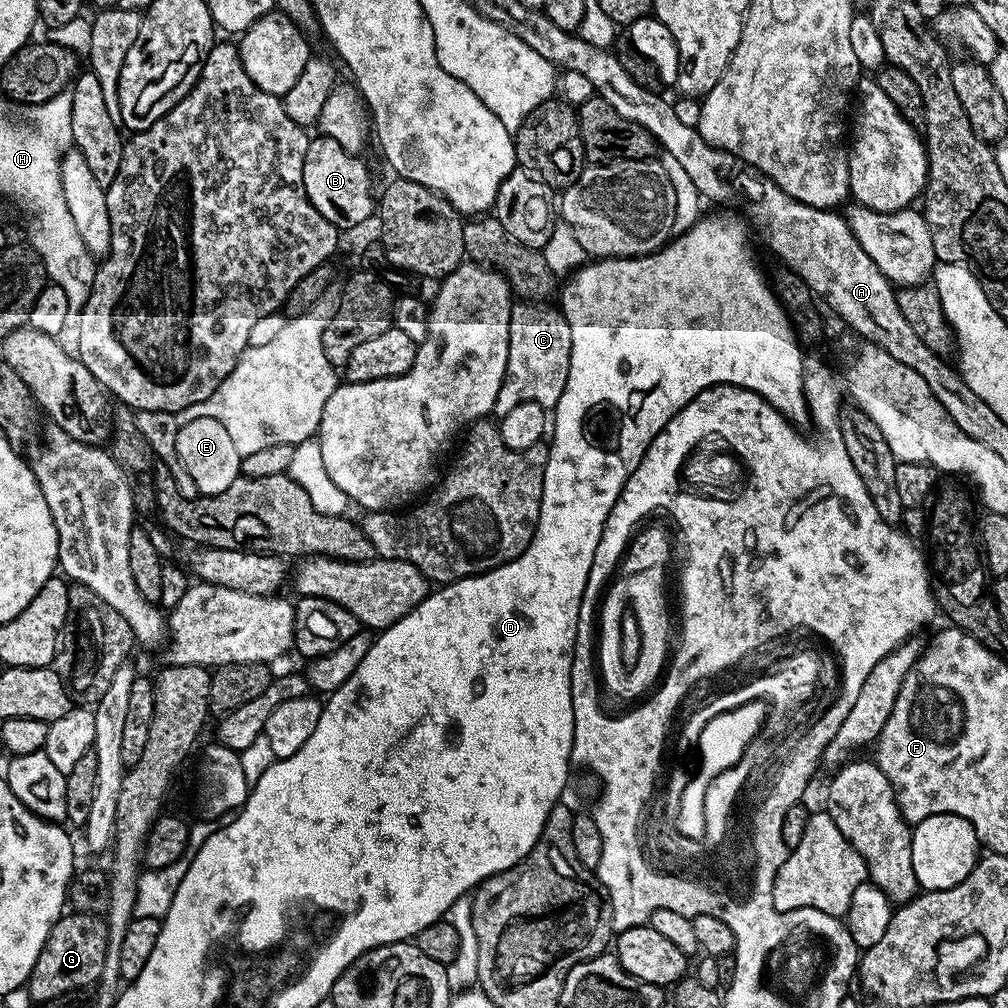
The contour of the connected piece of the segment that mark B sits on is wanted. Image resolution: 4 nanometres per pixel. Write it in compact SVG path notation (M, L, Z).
M316 134L308 141L306 158L302 162L302 186L306 190L306 198L310 198L314 210L318 210L318 214L322 214L322 218L326 218L326 222L333 224L337 230L356 228L359 224L366 223L371 216L373 219L378 208L374 194L372 198L372 176L360 159L361 157L357 153L342 150L342 146L338 146L338 142L334 142L334 138Z

